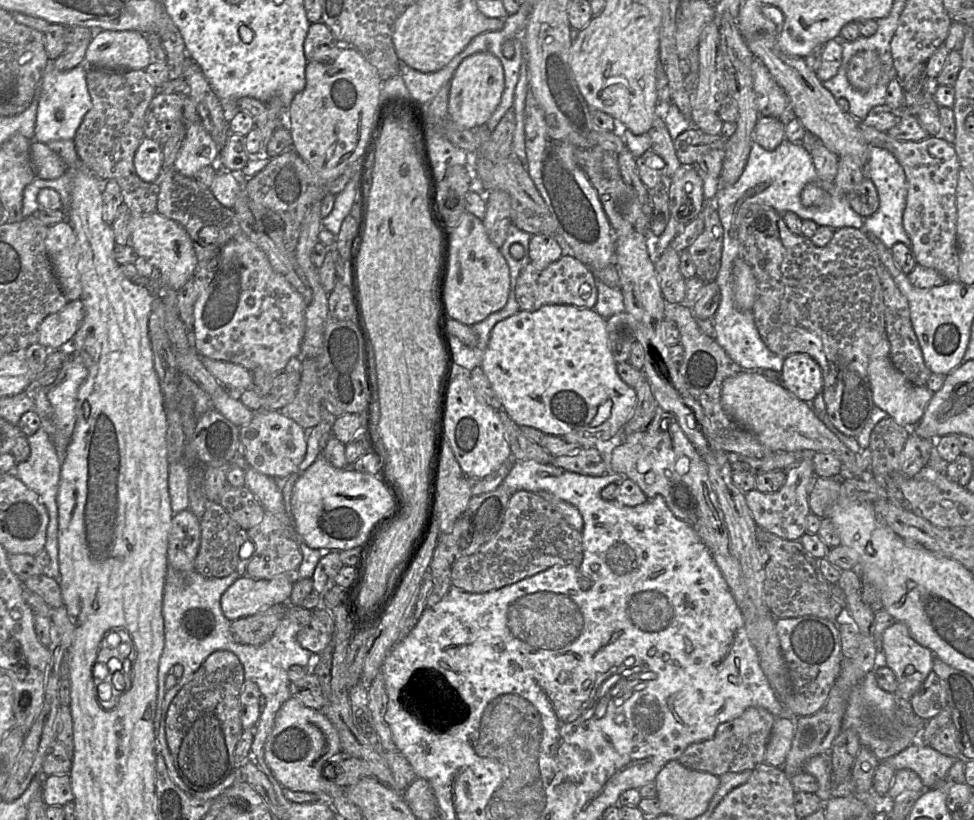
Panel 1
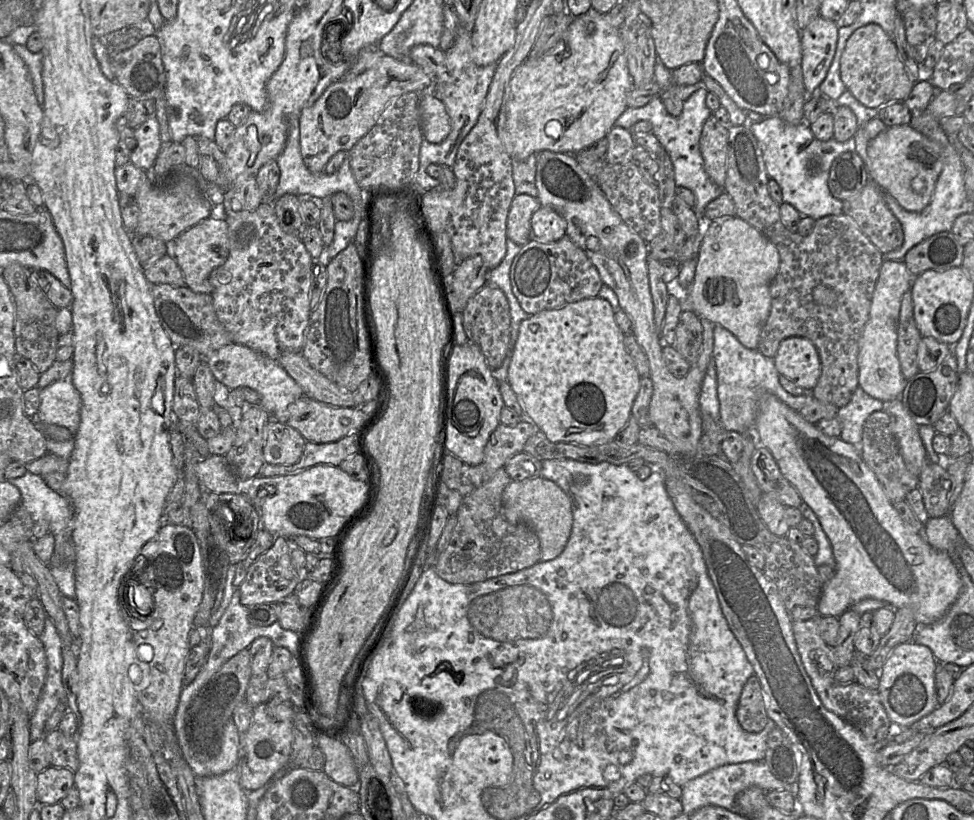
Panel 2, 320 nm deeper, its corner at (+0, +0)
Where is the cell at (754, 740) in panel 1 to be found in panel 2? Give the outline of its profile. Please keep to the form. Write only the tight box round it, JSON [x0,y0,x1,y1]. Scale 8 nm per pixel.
[736,674,770,733]

